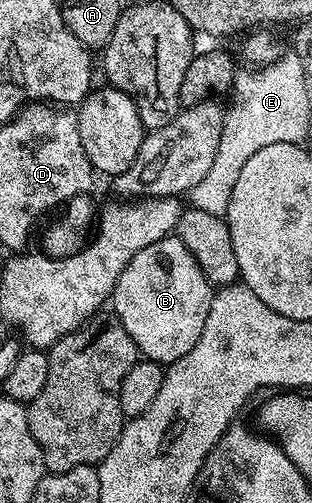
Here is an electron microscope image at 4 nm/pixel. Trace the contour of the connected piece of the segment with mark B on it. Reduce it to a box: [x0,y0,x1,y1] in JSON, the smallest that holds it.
[112,234,212,366]

